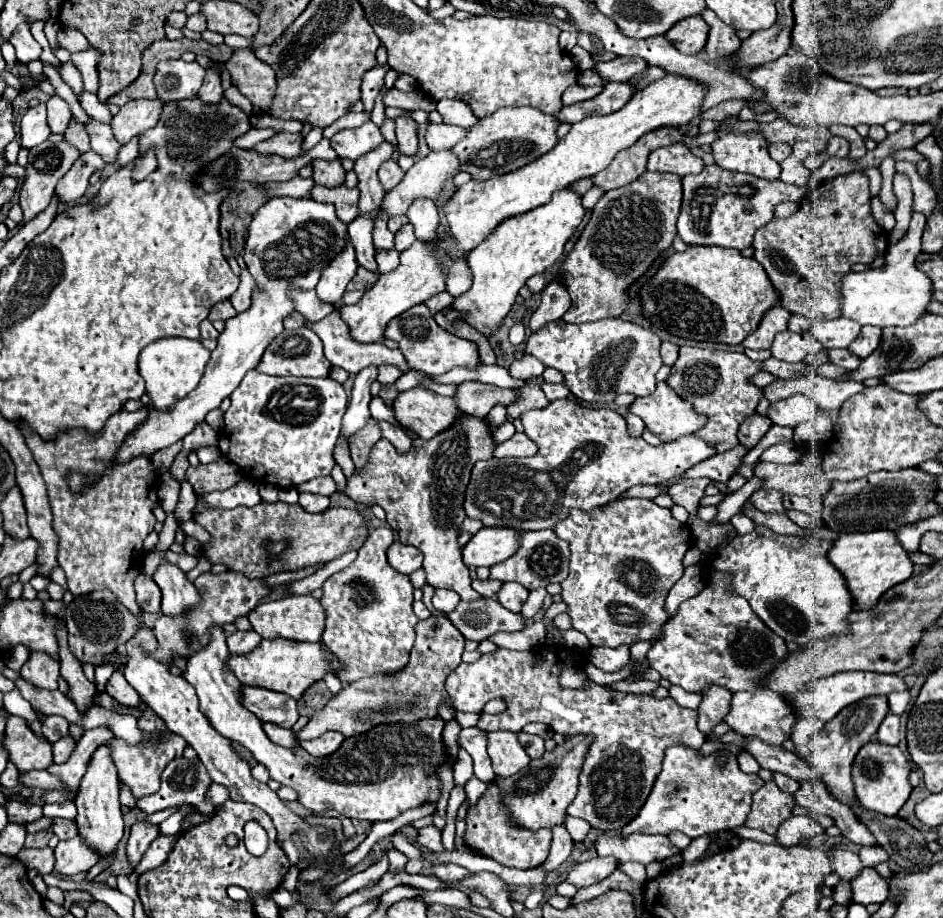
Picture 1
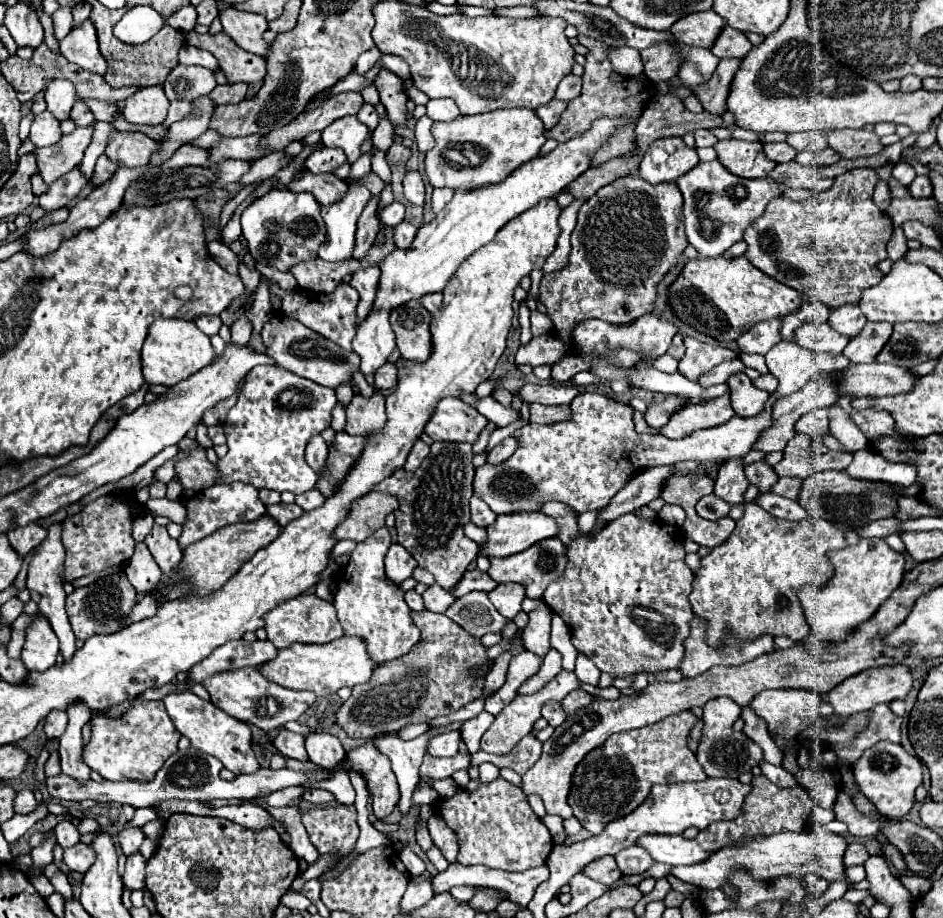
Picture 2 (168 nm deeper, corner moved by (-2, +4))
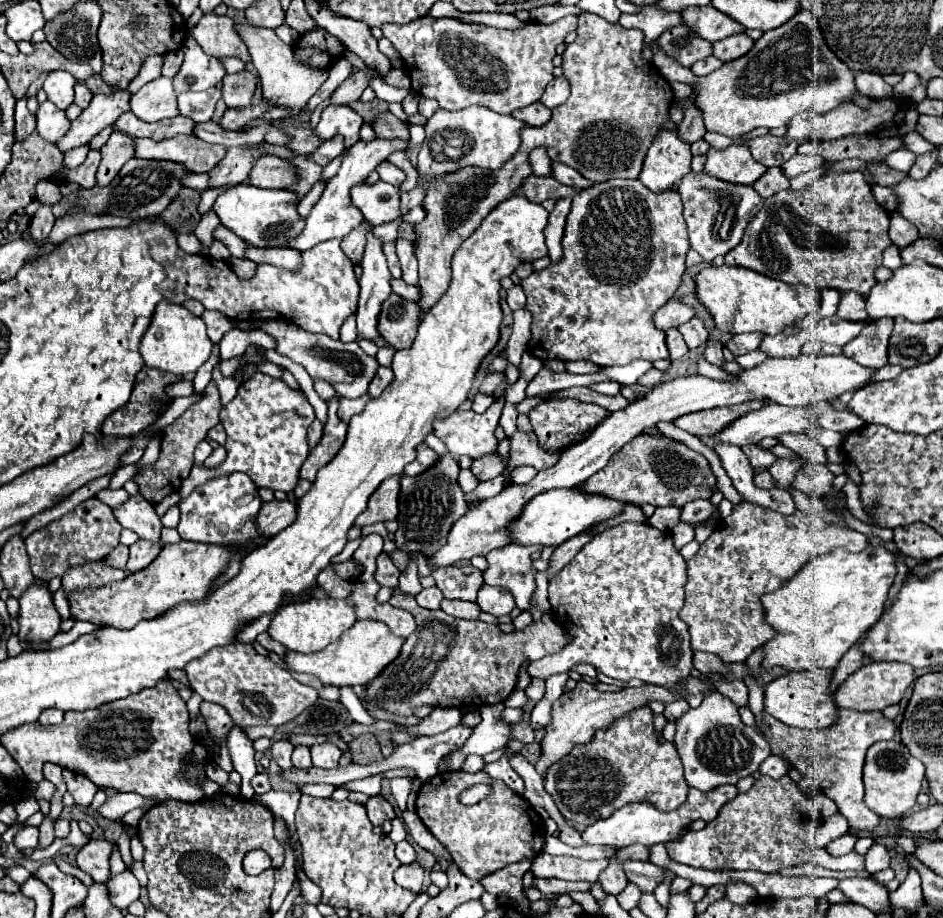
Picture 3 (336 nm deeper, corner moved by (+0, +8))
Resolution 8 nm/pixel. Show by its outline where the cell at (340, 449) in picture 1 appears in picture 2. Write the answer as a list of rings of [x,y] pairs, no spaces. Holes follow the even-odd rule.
[[[338,403],[334,407],[334,413],[332,413],[332,429],[334,431],[344,431],[344,425],[346,425],[346,413],[344,413],[344,407]]]

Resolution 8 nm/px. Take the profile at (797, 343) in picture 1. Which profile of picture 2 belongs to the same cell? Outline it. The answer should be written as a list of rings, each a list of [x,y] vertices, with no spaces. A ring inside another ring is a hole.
[[[804,323],[796,329],[796,343],[810,349],[812,353],[830,351],[840,353],[848,345],[848,337],[834,331],[828,323]]]

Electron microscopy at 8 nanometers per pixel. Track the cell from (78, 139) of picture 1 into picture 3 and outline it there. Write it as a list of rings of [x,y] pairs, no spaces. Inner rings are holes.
[[[78,83],[78,85],[74,87],[74,91],[76,91],[76,99],[74,99],[74,103],[76,103],[80,109],[86,109],[86,107],[90,105],[90,101],[92,101],[92,93],[90,93],[90,89],[88,89],[86,85]]]

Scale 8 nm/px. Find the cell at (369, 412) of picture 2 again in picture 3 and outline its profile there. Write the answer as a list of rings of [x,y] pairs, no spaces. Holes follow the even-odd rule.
[[[364,395],[364,397],[360,397],[360,399],[340,399],[338,417],[340,417],[344,423],[348,423],[352,415],[358,415],[358,413],[364,411],[364,407],[366,407],[366,403],[368,403],[370,399],[372,399],[370,395]]]

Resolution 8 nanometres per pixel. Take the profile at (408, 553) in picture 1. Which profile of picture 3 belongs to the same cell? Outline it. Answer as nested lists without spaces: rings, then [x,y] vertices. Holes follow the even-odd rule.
[[[382,553],[378,557],[378,569],[376,569],[376,581],[384,587],[396,587],[400,577],[400,569],[394,565],[388,553]]]

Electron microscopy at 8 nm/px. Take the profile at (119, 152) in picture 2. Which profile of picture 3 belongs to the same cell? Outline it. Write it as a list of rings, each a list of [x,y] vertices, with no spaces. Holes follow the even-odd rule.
[[[176,135],[172,139],[154,141],[150,137],[134,139],[136,159],[166,159],[188,165],[194,173],[206,173],[216,167],[216,163],[226,155],[224,145],[206,143],[192,135]]]

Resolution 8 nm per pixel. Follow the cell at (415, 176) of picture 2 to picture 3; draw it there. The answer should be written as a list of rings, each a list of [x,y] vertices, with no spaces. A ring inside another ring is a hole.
[[[384,161],[376,171],[378,171],[378,175],[380,175],[382,181],[386,181],[386,183],[398,187],[398,189],[400,189],[400,185],[406,181],[406,173],[404,173],[400,167],[392,165],[390,161]]]

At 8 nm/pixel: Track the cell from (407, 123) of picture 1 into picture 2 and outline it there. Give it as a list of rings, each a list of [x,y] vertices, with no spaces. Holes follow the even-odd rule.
[[[380,67],[374,85],[380,93],[380,103],[386,107],[386,115],[390,123],[394,125],[404,125],[406,121],[406,99],[408,95],[404,93],[402,79],[396,77],[388,67]]]

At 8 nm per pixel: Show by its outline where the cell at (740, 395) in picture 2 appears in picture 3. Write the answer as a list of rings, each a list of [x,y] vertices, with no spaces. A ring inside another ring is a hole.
[[[708,339],[708,347],[704,351],[704,357],[712,363],[712,365],[718,365],[722,367],[724,365],[724,355],[722,355],[722,345],[720,343],[714,343],[712,339]]]

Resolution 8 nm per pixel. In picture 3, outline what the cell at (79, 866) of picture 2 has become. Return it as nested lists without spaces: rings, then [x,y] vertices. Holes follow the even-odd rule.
[[[90,841],[88,845],[84,845],[78,855],[76,855],[76,863],[78,867],[88,873],[94,881],[102,883],[110,879],[110,865],[108,865],[108,857],[112,851],[112,843],[110,841]]]

